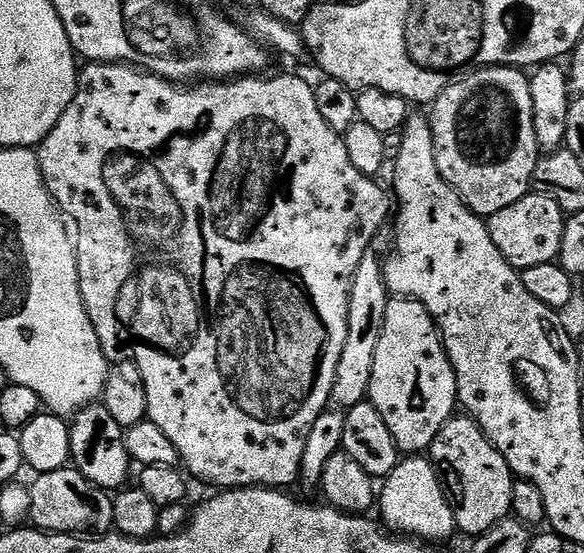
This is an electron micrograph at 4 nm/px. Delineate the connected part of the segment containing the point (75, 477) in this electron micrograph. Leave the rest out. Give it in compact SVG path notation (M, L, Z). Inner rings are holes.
M64 468L57 472L45 472L34 479L35 483L30 483L31 491L31 517L30 521L38 529L49 534L74 534L76 536L102 536L115 525L113 508L115 503L112 495L106 490L97 488L81 472L74 468Z

